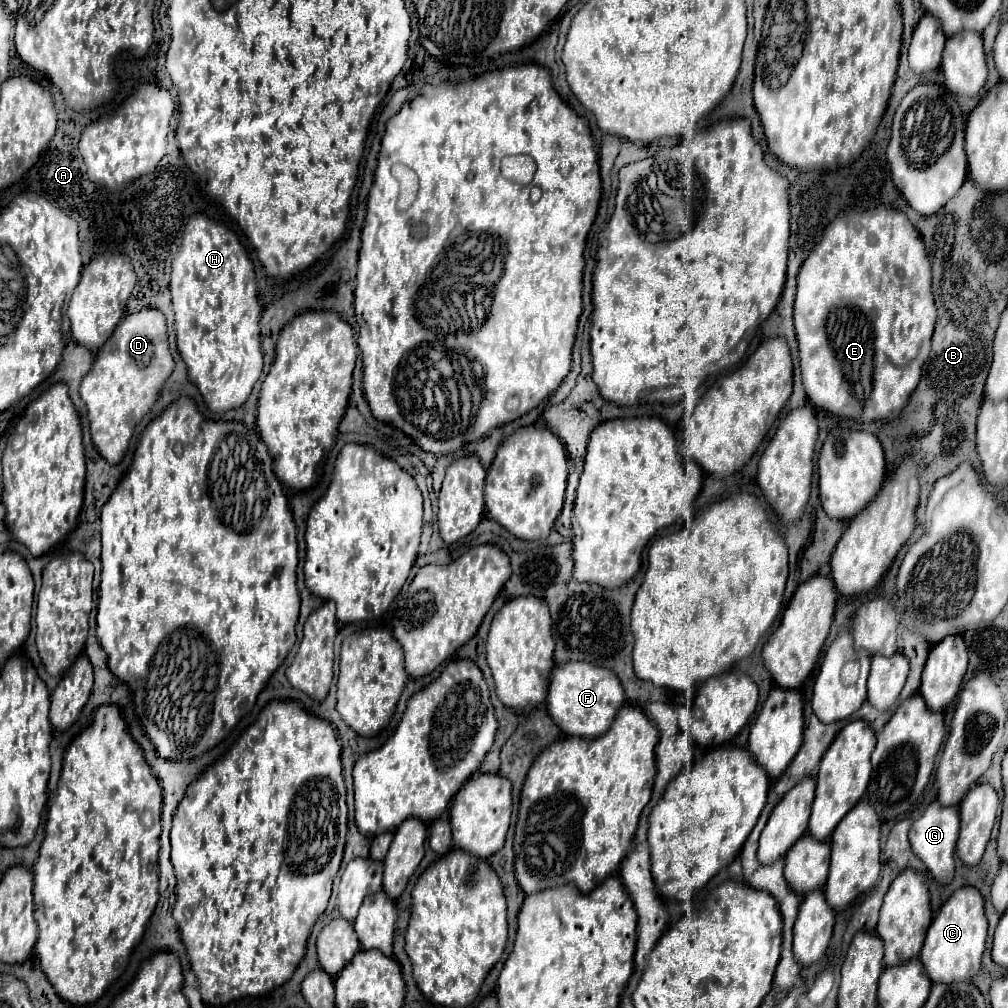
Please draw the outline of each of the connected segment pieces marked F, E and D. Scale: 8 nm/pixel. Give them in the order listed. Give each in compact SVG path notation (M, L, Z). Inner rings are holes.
M566 662L556 664L550 674L546 710L558 728L568 736L596 738L612 726L618 708L626 702L624 690L612 670L596 666L592 662Z
M876 206L872 210L840 212L804 260L794 300L794 328L800 344L800 370L808 400L832 414L862 422L894 418L918 386L920 370L930 352L936 306L930 286L930 262L924 242L908 216L900 210Z
M142 308L126 314L104 344L104 350L98 350L96 362L80 386L80 396L88 406L92 442L110 464L122 460L134 426L150 412L172 370L174 360L168 350L166 318L158 308Z

